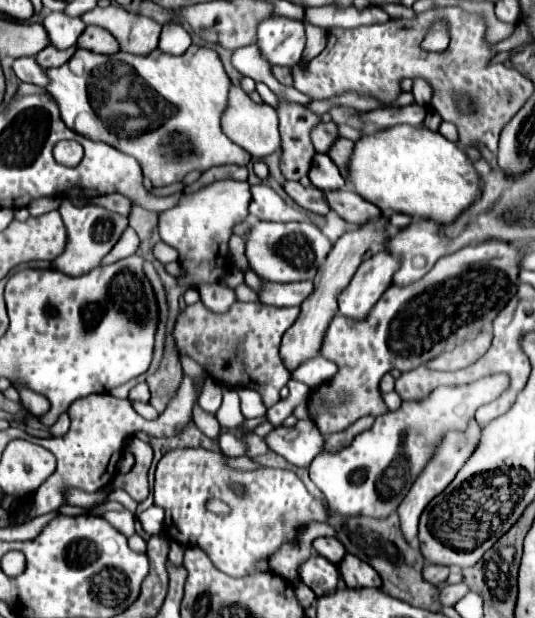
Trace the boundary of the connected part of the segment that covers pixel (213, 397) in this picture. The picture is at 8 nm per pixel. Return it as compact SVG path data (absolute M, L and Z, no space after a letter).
M207 378L205 384L203 384L203 390L201 390L201 396L199 396L199 406L209 412L209 414L217 414L219 406L221 406L221 386L217 384L215 378Z

